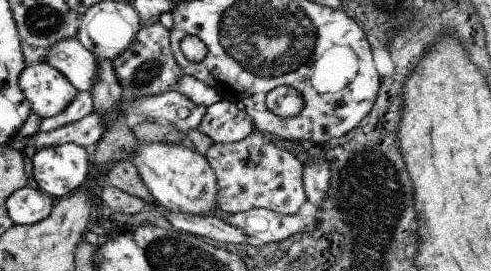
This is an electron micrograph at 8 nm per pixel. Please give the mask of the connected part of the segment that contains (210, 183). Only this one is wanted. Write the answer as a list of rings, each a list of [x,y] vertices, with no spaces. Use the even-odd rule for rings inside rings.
[[[183,138],[177,144],[138,144],[138,149],[131,156],[131,162],[137,167],[160,210],[186,215],[218,213],[217,176],[206,157],[193,149]]]

